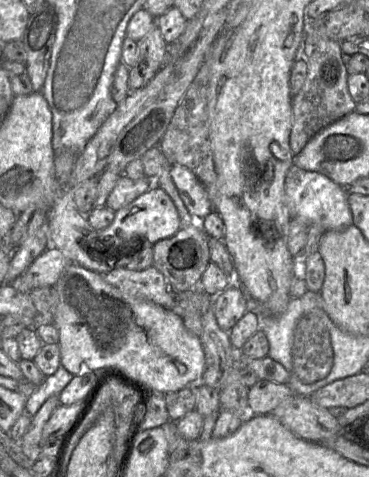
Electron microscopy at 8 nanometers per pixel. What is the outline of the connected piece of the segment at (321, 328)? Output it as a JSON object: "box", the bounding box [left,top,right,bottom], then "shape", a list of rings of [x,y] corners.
{"box":[292,308,333,384],"shape":[[[323,308],[303,315],[294,330],[292,345],[293,369],[304,384],[323,379],[333,364],[329,326],[331,318]]]}

